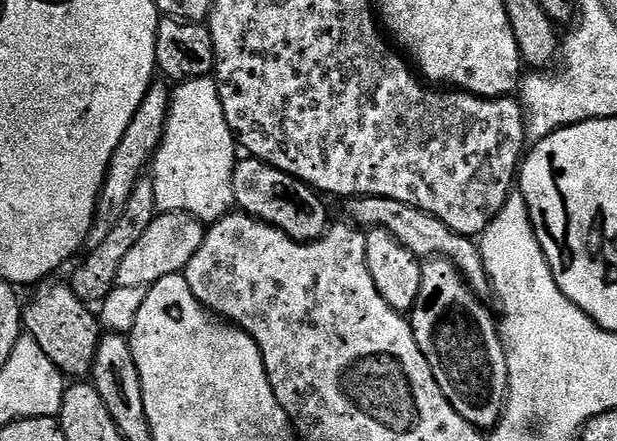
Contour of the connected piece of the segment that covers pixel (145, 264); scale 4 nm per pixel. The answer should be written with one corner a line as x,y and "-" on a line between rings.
161,213
155,216
152,227
140,235
140,243
124,255
118,272
117,288
133,291
143,287
155,285
164,275
182,273
189,265
192,255
200,251
204,238
204,225
192,214

